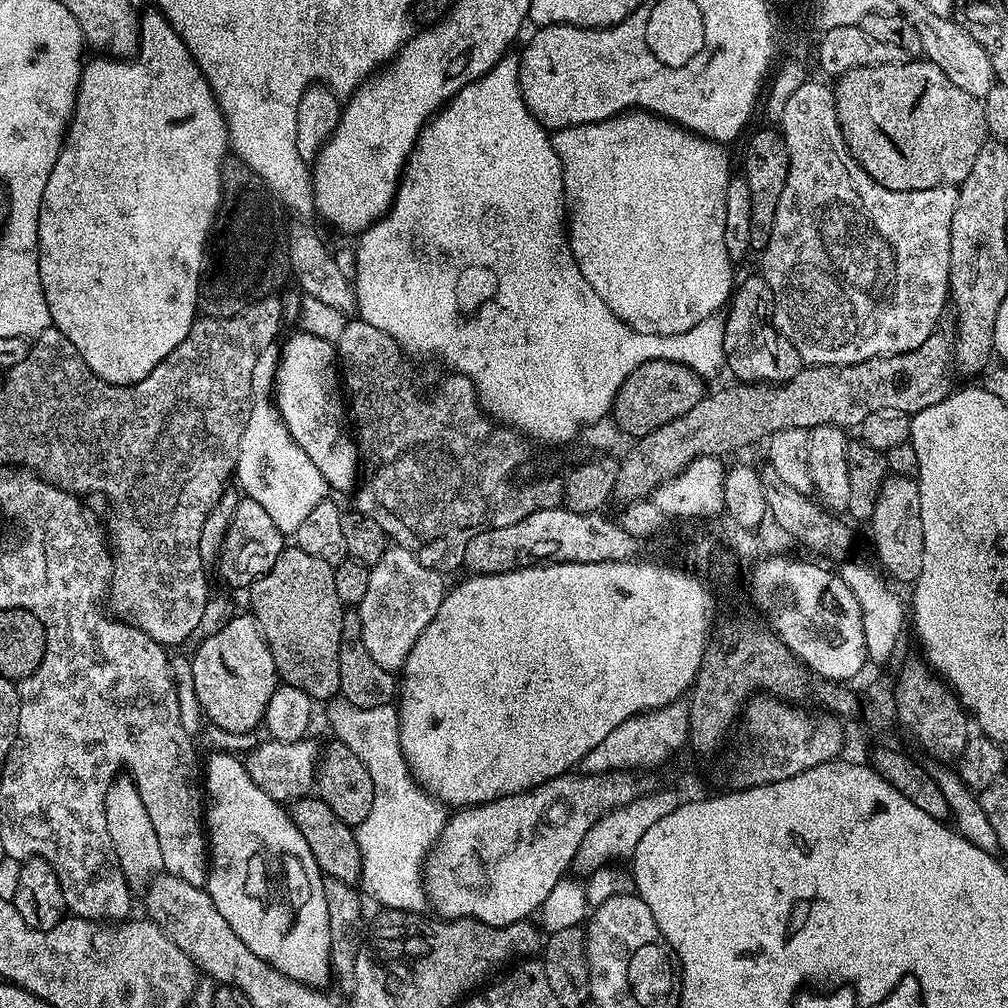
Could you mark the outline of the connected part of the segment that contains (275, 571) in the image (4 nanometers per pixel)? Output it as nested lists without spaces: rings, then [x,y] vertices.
[[[288,546],[266,574],[252,581],[251,592],[250,612],[256,617],[256,625],[268,643],[277,677],[283,683],[302,690],[302,694],[309,696],[313,702],[327,702],[339,697],[338,650],[342,642],[342,618],[346,605],[338,598],[338,590],[334,586],[333,565],[322,562],[322,558],[314,558],[314,554],[306,554],[306,550]]]

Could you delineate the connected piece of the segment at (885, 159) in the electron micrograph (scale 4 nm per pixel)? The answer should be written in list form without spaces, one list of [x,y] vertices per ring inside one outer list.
[[[908,58],[902,64],[887,64],[886,66],[866,66],[858,70],[850,70],[844,76],[835,81],[834,91],[836,93],[836,117],[840,123],[840,129],[844,135],[844,141],[848,147],[848,152],[878,182],[878,186],[886,186],[886,190],[895,192],[913,192],[914,190],[926,190],[927,188],[937,188],[939,184],[958,186],[970,174],[974,166],[974,158],[978,158],[978,150],[989,143],[988,127],[986,126],[986,114],[983,103],[977,97],[966,94],[959,86],[954,86],[938,66],[934,66],[927,58]]]

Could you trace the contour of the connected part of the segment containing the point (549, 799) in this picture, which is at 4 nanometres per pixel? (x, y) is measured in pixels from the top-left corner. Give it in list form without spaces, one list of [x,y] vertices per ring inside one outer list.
[[[632,770],[576,775],[565,774],[530,792],[503,796],[489,804],[473,804],[457,811],[460,812],[457,816],[449,815],[426,866],[426,891],[441,917],[471,918],[490,926],[506,926],[539,913],[550,890],[565,879],[567,872],[564,871],[573,867],[578,846],[582,846],[582,838],[587,832],[604,816],[633,804],[642,792],[636,777],[639,775]]]

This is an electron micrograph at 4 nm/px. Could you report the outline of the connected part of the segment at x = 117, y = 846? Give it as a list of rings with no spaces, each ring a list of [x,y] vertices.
[[[128,780],[121,782],[115,783],[108,789],[104,803],[106,830],[110,834],[116,863],[119,864],[129,889],[136,890],[144,887],[147,889],[165,871],[162,850],[158,846],[158,834],[154,834],[154,822],[148,817],[146,808],[142,806],[135,785]]]

